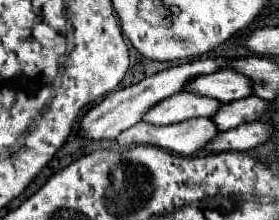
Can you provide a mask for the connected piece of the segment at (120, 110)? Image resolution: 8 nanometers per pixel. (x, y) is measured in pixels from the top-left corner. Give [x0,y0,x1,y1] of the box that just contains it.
[79,58,229,140]

